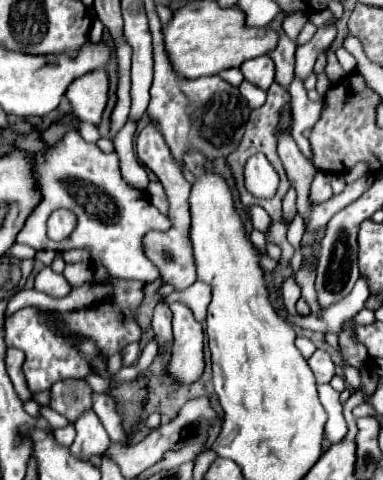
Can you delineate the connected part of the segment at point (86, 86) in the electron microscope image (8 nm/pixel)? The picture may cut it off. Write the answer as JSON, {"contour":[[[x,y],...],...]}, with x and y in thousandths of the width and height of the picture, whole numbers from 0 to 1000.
{"contour":[[[245,144],[183,173],[172,206],[188,219],[188,235],[225,256],[256,260],[282,210],[282,156],[272,144]]]}

